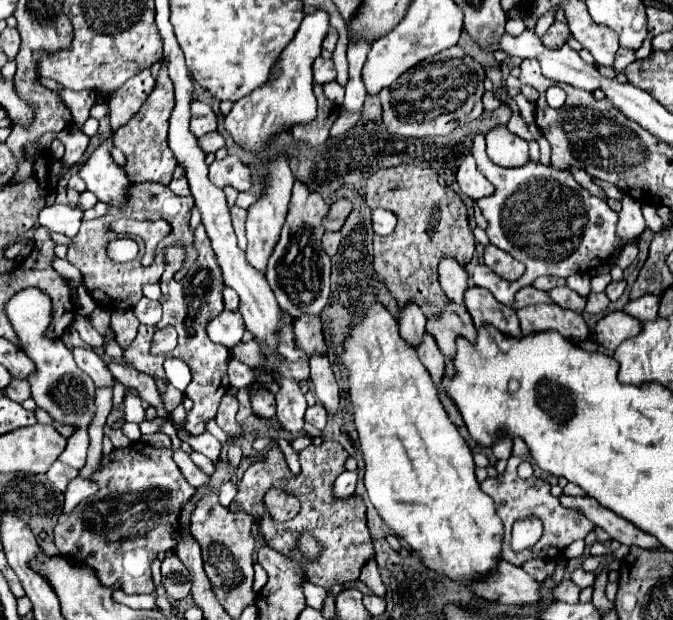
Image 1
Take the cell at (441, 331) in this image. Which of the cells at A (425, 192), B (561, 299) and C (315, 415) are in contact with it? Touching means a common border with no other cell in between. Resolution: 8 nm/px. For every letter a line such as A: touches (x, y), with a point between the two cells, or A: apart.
A: touches (440, 310)
B: apart
C: apart

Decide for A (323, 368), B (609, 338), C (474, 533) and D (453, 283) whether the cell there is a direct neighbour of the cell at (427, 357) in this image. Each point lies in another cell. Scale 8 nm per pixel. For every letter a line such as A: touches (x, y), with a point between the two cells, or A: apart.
A: apart
B: apart
C: touches (425, 367)
D: apart

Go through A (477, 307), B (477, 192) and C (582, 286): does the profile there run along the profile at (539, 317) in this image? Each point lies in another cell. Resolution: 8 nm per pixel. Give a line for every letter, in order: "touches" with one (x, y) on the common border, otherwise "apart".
A: touches (518, 322)
B: apart
C: apart

